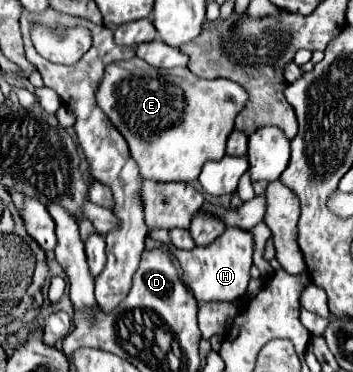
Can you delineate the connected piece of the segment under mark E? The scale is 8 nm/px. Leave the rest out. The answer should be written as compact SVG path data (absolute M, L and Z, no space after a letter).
M137 56L107 66L105 78L95 96L97 106L127 140L131 156L139 164L141 176L155 182L191 182L199 178L199 170L205 162L223 158L235 118L249 102L249 94L231 80L199 78L191 74L189 68L155 68Z

